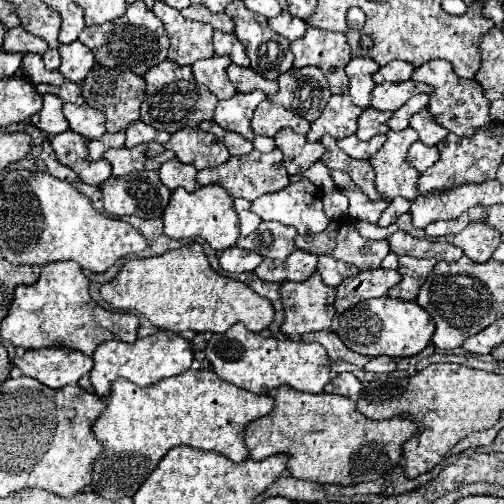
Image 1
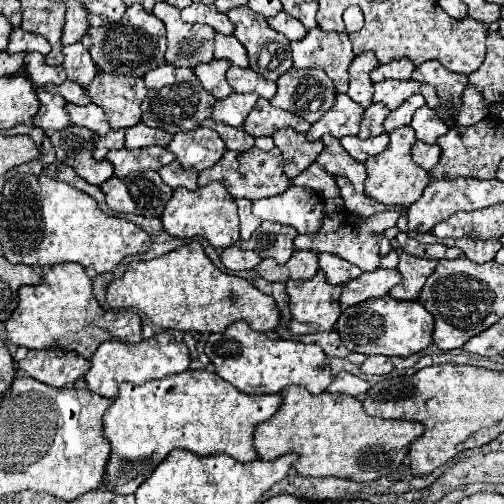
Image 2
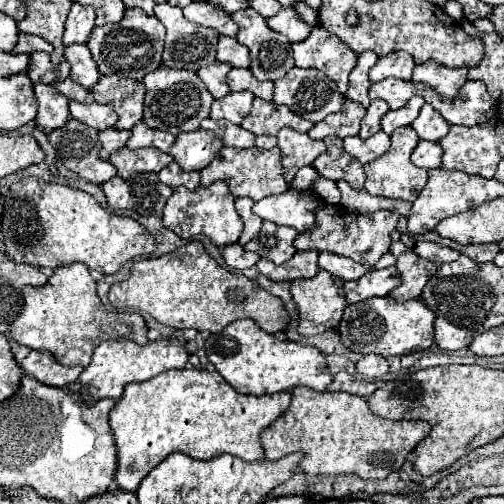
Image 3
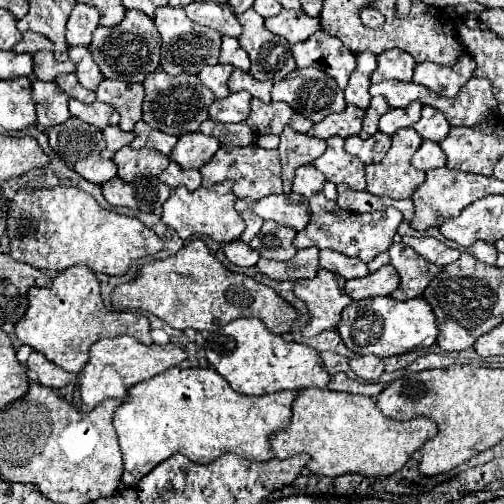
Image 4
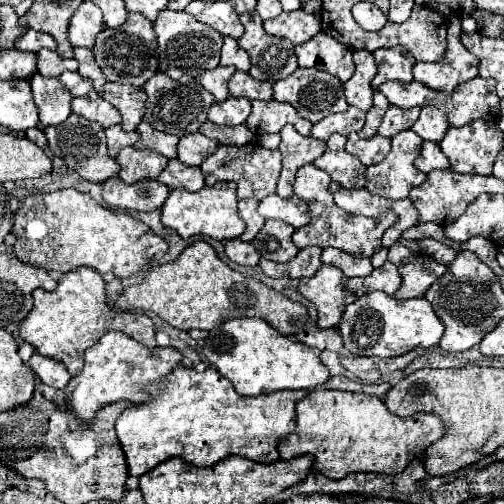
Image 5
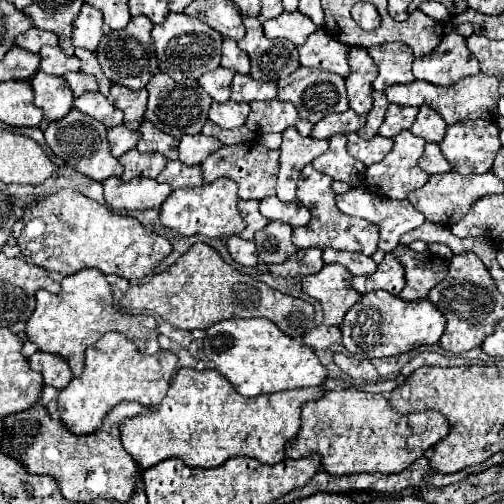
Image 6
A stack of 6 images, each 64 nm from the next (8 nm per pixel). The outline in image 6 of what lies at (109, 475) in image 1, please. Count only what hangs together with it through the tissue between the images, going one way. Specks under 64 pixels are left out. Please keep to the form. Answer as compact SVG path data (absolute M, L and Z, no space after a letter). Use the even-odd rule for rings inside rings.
M180 368L170 384L168 394L162 402L148 414L132 416L120 422L122 446L134 458L140 470L152 468L164 458L180 458L184 464L194 468L216 468L234 456L256 458L262 464L278 464L284 456L284 446L292 440L300 428L300 408L308 400L316 400L324 394L324 388L302 388L302 390L282 390L274 394L260 394L256 398L240 396L218 370L192 370Z

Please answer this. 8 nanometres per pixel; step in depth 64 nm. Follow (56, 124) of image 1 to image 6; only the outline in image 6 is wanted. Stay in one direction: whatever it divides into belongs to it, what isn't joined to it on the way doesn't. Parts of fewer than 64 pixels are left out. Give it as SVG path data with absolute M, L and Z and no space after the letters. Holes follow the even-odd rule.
M36 72L34 78L30 80L36 96L36 106L42 108L44 120L54 122L64 118L72 110L72 90L68 84L64 84L64 78L58 76L48 76L44 72Z

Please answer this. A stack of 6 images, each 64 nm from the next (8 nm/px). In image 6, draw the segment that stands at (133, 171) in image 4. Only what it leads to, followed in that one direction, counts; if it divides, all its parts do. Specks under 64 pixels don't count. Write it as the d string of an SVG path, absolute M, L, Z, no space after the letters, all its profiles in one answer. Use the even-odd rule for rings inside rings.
M136 148L124 152L124 156L118 158L124 166L122 180L130 182L136 176L142 178L156 178L166 168L166 158L160 156L160 152L138 152Z

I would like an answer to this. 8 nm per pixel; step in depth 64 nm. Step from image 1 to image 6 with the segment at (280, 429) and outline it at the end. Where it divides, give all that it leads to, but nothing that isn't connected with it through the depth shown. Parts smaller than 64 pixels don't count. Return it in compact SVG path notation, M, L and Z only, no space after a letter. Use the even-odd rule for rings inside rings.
M356 388L324 392L318 400L310 400L302 404L302 424L294 440L286 444L286 458L304 458L312 452L320 454L322 470L332 476L360 474L360 472L380 472L380 474L398 474L408 468L414 460L424 456L434 444L438 444L448 434L448 420L440 416L436 410L414 412L402 416L392 410L382 394L368 394Z

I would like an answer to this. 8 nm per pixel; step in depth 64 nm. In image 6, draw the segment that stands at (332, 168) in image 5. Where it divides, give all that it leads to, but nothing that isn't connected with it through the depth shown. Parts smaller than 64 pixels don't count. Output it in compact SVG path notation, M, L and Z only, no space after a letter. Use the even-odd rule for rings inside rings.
M336 134L330 138L330 148L318 156L312 166L328 176L332 176L334 180L346 182L350 186L362 186L364 184L364 174L366 174L366 166L352 158L346 152L346 136L344 134Z

